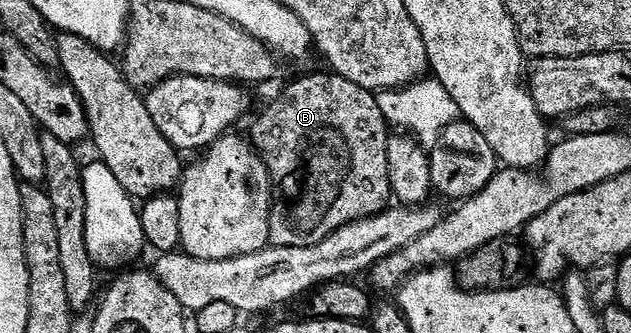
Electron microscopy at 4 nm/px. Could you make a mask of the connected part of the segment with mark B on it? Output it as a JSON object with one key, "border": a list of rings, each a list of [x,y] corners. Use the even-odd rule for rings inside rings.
{"border":[[[327,72],[328,74],[308,74],[297,82],[292,82],[268,107],[264,115],[252,126],[250,141],[255,147],[257,154],[266,164],[268,176],[272,179],[272,211],[270,212],[270,236],[269,243],[274,246],[286,248],[302,248],[310,244],[318,244],[326,240],[338,228],[342,228],[351,222],[357,222],[363,218],[373,218],[375,214],[381,214],[389,209],[392,189],[390,188],[390,176],[388,175],[388,139],[390,127],[387,120],[382,116],[382,108],[378,104],[376,94],[371,90],[362,88],[350,80],[343,78],[341,74]]]}

